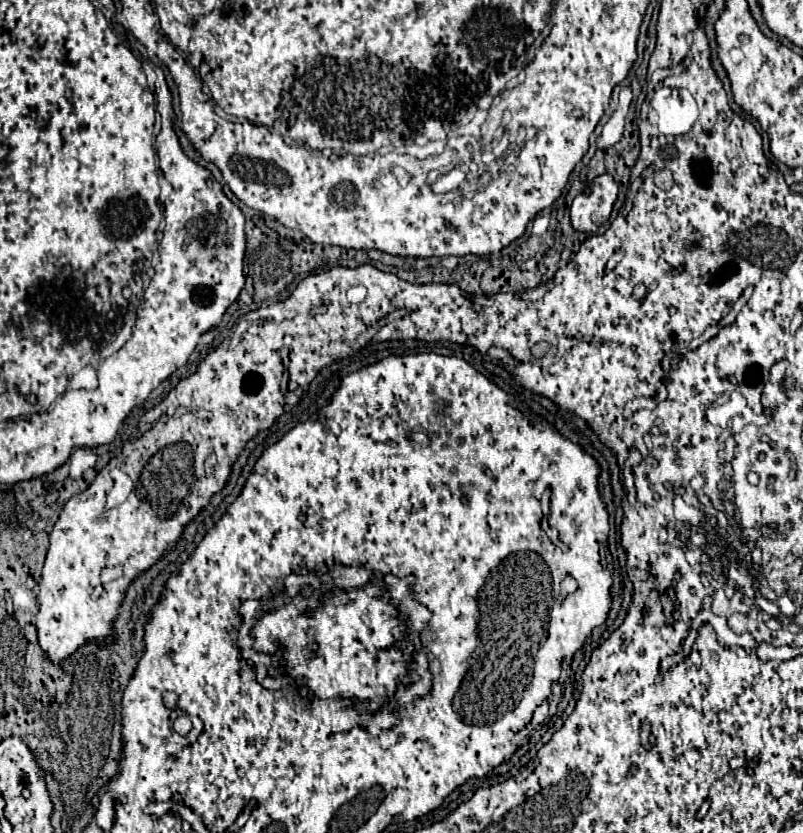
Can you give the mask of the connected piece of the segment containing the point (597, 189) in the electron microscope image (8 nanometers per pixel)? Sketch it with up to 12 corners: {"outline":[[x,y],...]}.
{"outline":[[609,174],[575,196],[571,226],[597,232],[609,220],[617,184]]}

